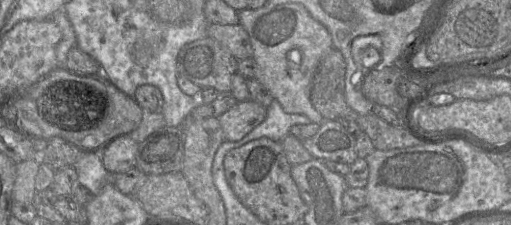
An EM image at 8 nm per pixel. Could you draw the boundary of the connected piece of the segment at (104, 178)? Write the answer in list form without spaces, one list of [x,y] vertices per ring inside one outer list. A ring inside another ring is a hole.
[[[82,152],[74,168],[77,172],[77,183],[86,187],[94,196],[106,184],[112,183],[112,174],[105,169],[100,152]]]

